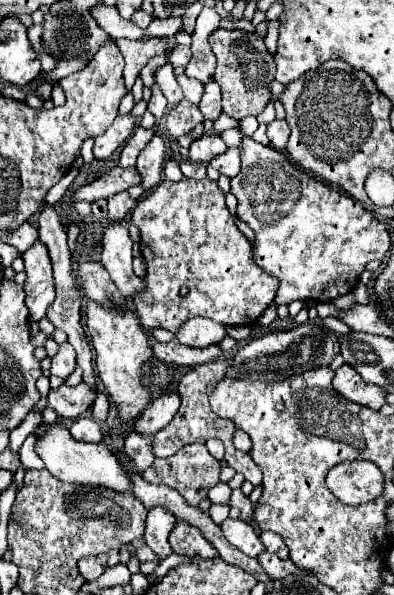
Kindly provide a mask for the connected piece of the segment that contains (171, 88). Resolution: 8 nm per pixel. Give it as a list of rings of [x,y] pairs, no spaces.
[[[167,62],[165,66],[157,68],[155,70],[155,82],[159,86],[159,90],[163,92],[163,96],[167,98],[167,108],[165,108],[165,114],[163,116],[169,116],[169,112],[179,104],[179,100],[183,98],[183,92],[175,80],[175,74],[173,74],[173,66]]]

